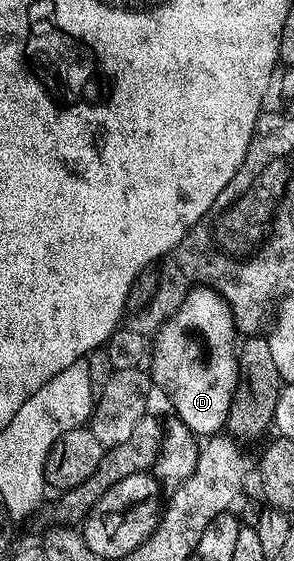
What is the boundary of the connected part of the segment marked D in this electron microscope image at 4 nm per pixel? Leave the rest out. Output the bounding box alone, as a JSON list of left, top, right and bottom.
[149,286,239,437]

